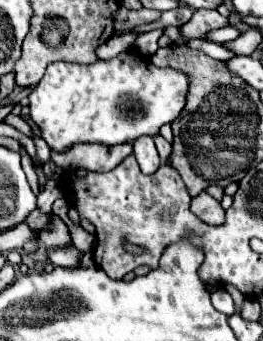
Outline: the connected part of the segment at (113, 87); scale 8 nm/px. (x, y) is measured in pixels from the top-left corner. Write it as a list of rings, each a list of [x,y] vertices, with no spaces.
[[[129,49],[111,61],[97,61],[91,65],[75,63],[51,63],[43,79],[29,93],[29,111],[31,119],[41,127],[43,139],[55,151],[65,151],[73,143],[105,143],[117,145],[125,141],[135,141],[141,135],[157,135],[161,125],[177,119],[185,105],[187,79],[177,79],[183,75],[173,69],[159,69],[153,63],[147,63],[137,49]]]

